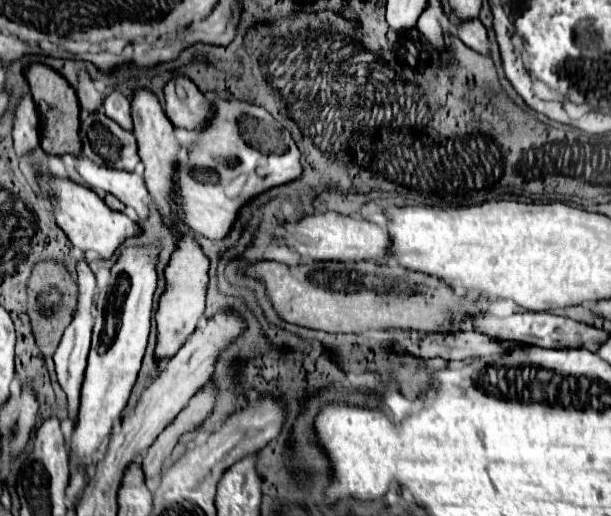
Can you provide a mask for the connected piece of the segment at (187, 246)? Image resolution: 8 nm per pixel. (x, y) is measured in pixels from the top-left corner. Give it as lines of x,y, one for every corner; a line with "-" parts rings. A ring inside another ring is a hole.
179,234
179,250
171,256
169,266
165,268
167,276
167,290
161,296
159,310
155,314
157,320
157,358
167,358
173,356
183,342
187,340
189,334
197,328
197,322
203,316
205,310
205,286
207,286
207,270
209,270
209,260
201,252
199,244
191,234

